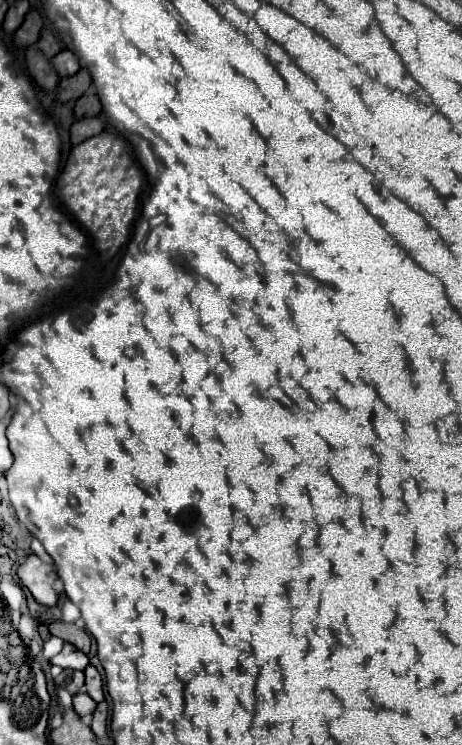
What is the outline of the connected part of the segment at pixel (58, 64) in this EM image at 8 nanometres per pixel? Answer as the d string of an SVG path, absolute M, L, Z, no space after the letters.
M64 49L60 51L54 59L52 59L56 71L60 77L68 77L68 75L74 75L78 69L80 69L80 59L70 51L70 49Z

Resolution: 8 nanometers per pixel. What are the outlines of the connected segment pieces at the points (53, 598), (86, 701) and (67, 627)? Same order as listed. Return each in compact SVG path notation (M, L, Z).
M28 555L26 563L18 567L18 577L40 605L54 607L58 603L58 593L52 587L58 579L56 571L52 565L46 565L40 557Z
M80 691L78 695L74 695L74 711L76 711L84 721L88 721L88 719L92 717L94 709L96 709L96 703L90 699L90 695L88 695L86 691Z
M54 621L50 627L50 633L72 643L74 647L78 647L82 653L90 653L90 637L84 629L76 627L74 623L64 623L64 621Z

